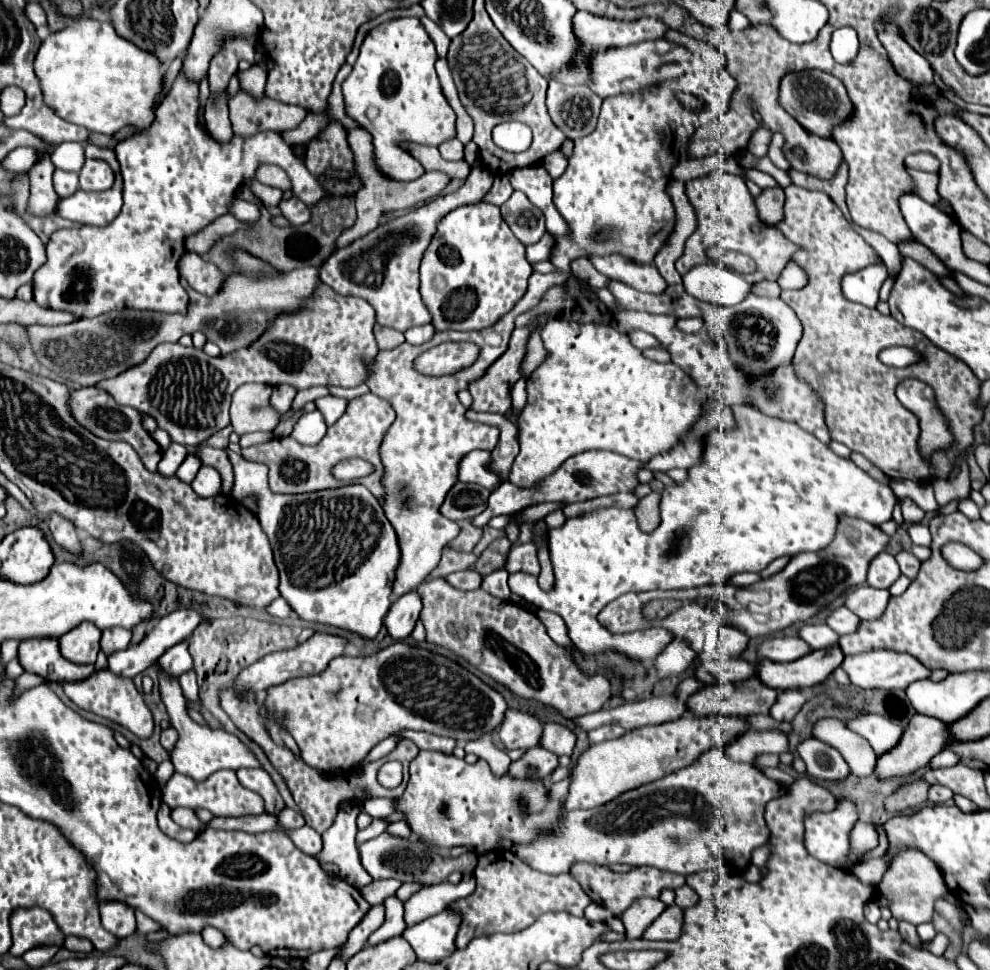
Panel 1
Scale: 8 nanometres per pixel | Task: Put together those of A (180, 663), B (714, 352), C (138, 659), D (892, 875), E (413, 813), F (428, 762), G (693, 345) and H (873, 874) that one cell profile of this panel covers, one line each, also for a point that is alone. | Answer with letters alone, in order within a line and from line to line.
A
B G
C
D
E F
H

